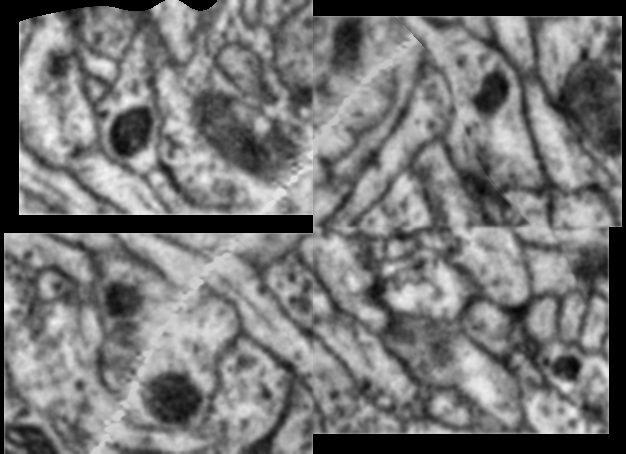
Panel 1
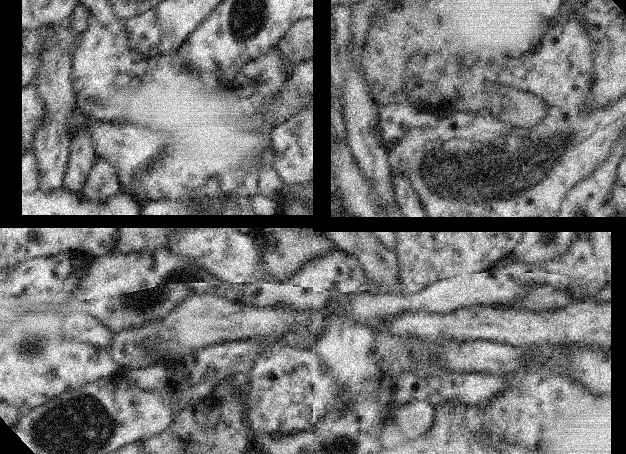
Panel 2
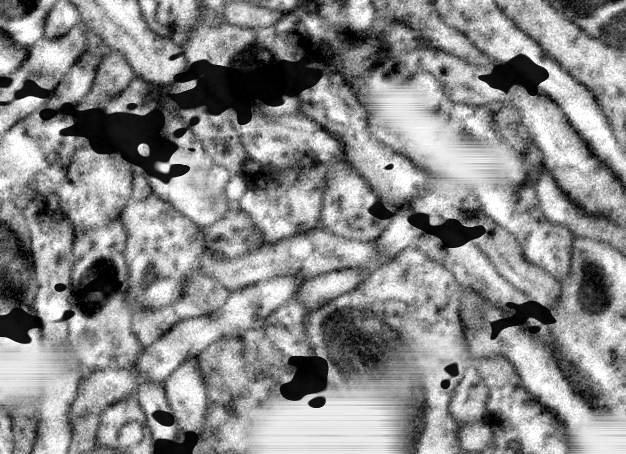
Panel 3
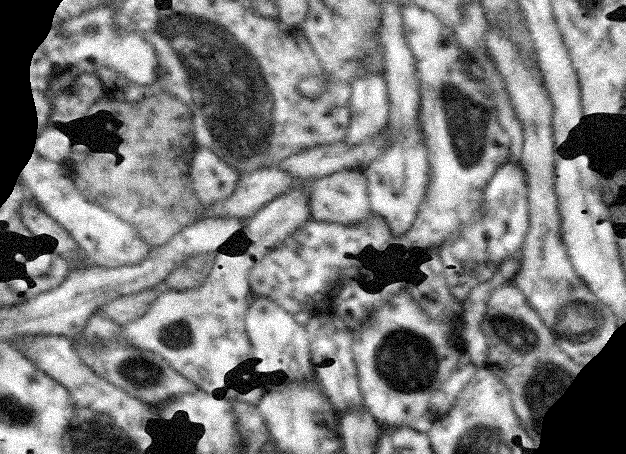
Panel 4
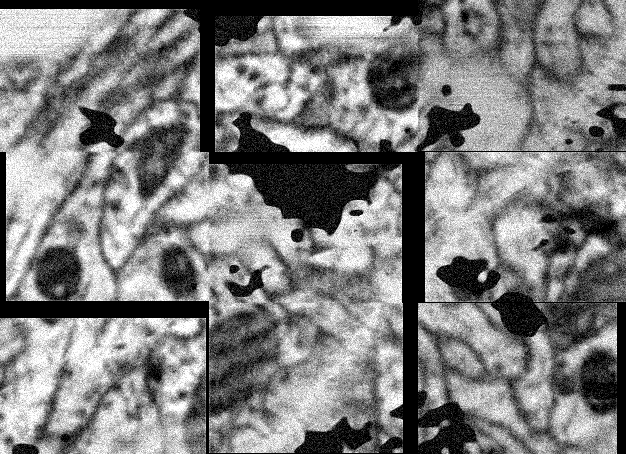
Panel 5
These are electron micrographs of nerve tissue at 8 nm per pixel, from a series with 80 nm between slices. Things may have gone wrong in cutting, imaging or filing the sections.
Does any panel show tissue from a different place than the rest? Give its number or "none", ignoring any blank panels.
none

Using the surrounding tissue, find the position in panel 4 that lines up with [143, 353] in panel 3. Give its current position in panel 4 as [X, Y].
[112, 297]

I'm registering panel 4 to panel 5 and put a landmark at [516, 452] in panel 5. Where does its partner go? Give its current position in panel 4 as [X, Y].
[4, 301]

